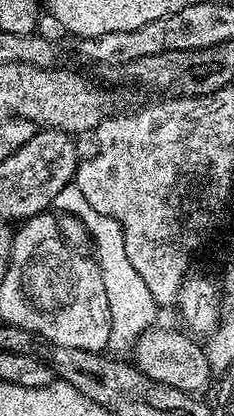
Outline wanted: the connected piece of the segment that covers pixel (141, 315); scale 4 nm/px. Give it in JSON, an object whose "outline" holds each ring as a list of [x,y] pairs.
{"outline":[[[68,185],[64,188],[60,188],[60,193],[56,195],[56,200],[54,201],[53,209],[55,211],[63,210],[66,214],[71,214],[74,218],[79,218],[82,221],[82,226],[84,229],[90,233],[90,238],[94,241],[94,251],[92,251],[92,257],[95,262],[98,263],[98,267],[100,268],[100,280],[104,280],[104,293],[108,296],[108,312],[110,313],[110,329],[111,332],[108,336],[108,347],[116,348],[116,346],[126,346],[126,348],[133,347],[135,338],[138,335],[145,332],[145,330],[150,329],[151,326],[155,325],[159,321],[158,313],[160,313],[160,307],[156,300],[152,300],[152,292],[146,285],[144,285],[144,280],[139,274],[136,273],[136,268],[132,268],[132,260],[128,260],[128,251],[124,248],[124,232],[118,234],[118,230],[120,228],[120,224],[116,224],[116,220],[112,220],[108,216],[100,216],[100,212],[96,212],[96,208],[92,208],[92,204],[88,204],[88,202],[82,202],[82,198],[84,197],[84,192],[80,192],[80,188],[76,185]]]}

